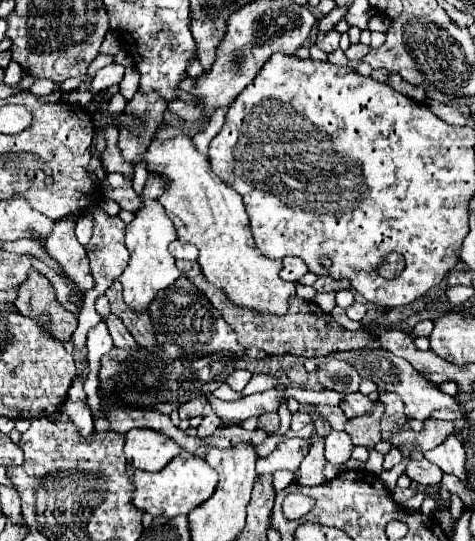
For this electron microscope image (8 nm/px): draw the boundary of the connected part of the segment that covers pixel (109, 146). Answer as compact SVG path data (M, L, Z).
M99 125L99 129L105 133L105 151L101 155L101 161L103 161L105 171L107 173L117 171L117 173L123 173L123 175L129 175L131 177L133 175L133 165L129 165L121 157L119 149L117 149L117 135L119 135L117 127L113 127L113 125Z

